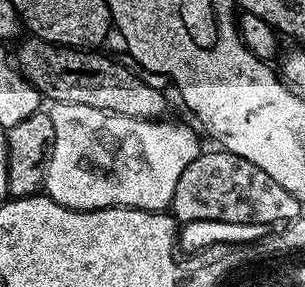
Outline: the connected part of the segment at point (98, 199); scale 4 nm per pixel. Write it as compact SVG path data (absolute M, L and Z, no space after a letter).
M52 103L48 116L54 121L54 145L43 190L49 199L72 211L132 207L167 212L182 169L202 154L199 137L184 123L126 117L69 103Z

